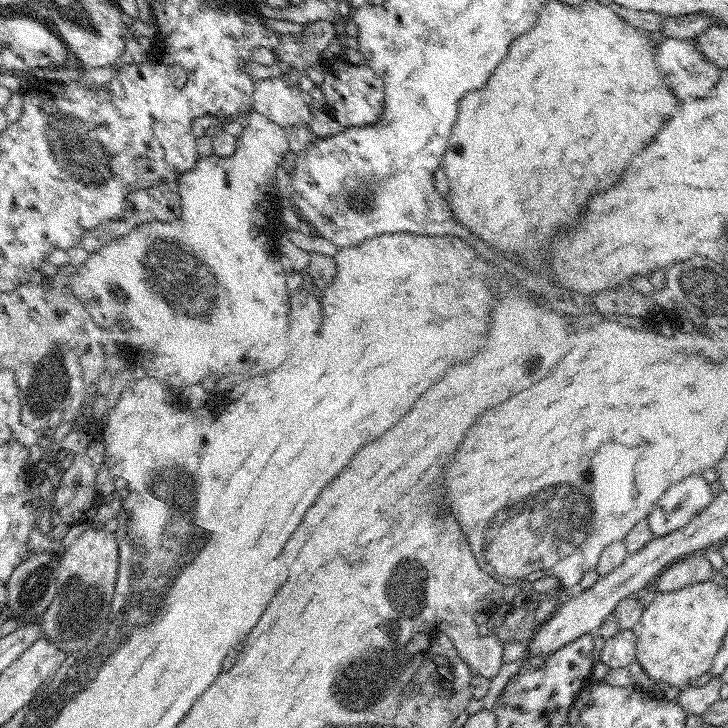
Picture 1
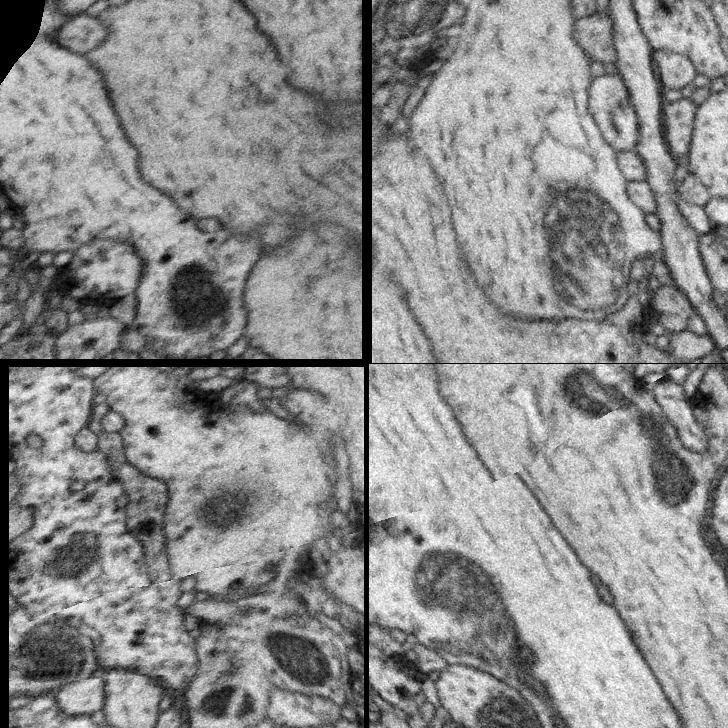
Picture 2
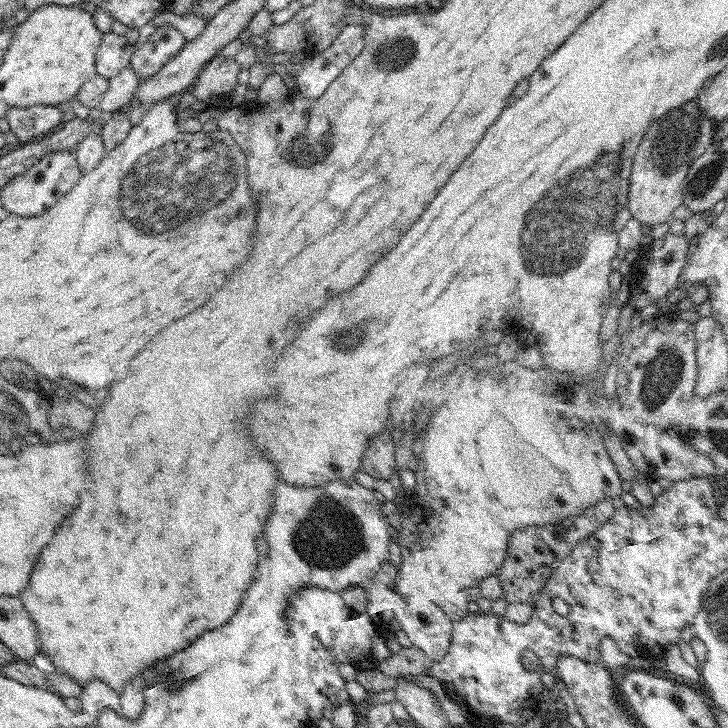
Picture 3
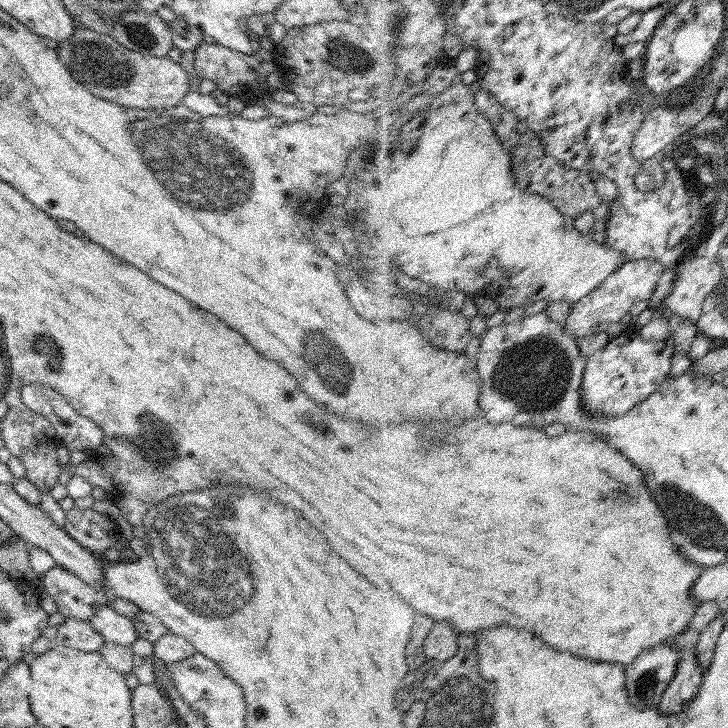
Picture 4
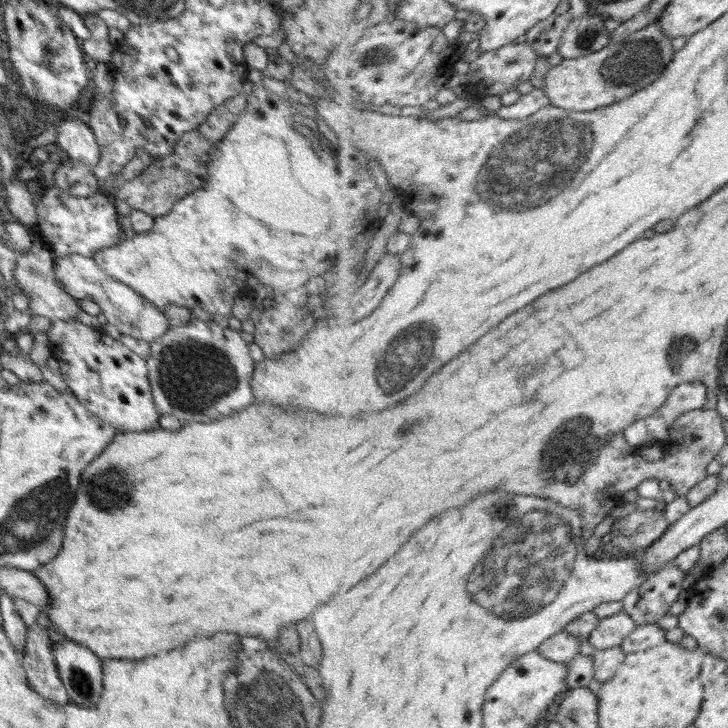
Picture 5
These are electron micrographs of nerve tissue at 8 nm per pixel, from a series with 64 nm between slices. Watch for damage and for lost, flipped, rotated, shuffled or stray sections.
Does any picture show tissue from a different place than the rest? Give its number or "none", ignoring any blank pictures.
none

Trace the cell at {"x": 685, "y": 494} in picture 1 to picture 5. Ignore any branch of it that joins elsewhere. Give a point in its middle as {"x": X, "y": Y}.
{"x": 511, "y": 704}

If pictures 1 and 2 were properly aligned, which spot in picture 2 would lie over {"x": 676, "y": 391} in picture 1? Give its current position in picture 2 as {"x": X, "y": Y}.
{"x": 502, "y": 76}

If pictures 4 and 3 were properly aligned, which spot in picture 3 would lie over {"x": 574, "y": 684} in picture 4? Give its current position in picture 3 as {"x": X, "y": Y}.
{"x": 13, "y": 545}

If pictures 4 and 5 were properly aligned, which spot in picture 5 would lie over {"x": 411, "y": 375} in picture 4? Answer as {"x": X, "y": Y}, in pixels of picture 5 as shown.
{"x": 316, "y": 375}

